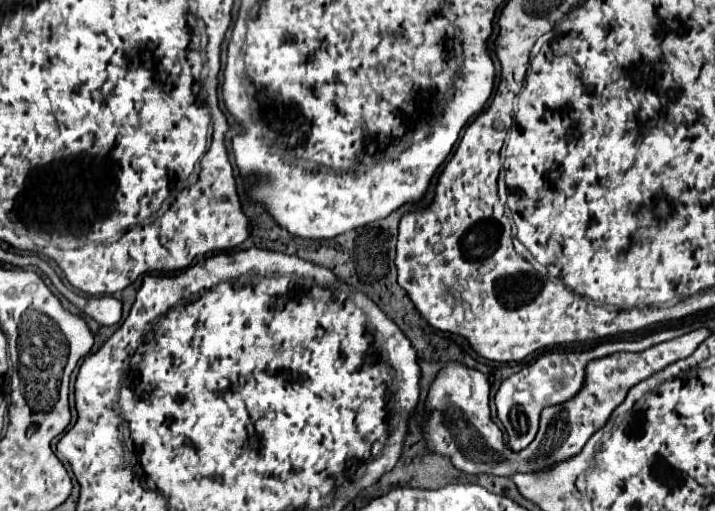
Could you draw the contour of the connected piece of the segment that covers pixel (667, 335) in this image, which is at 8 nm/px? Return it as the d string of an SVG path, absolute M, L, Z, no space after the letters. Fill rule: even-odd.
M694 323L688 325L688 327L658 331L658 333L652 333L648 337L644 337L644 339L638 339L638 341L608 341L598 344L596 349L584 351L584 353L568 353L568 355L564 355L564 353L546 353L546 355L540 355L532 365L522 367L516 375L512 375L506 381L502 381L502 385L500 385L498 393L496 393L498 419L502 421L502 425L504 425L506 433L508 433L510 449L520 451L522 447L528 447L534 441L534 437L538 433L538 423L540 423L542 409L546 409L550 405L562 405L570 397L576 397L582 391L584 381L586 381L584 369L586 369L586 365L590 361L594 361L596 357L606 357L606 355L612 355L612 353L616 352L644 351L644 349L654 347L656 343L664 343L668 339L684 335L692 327L694 327Z

